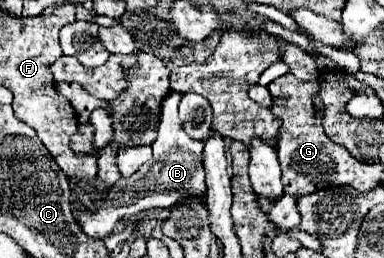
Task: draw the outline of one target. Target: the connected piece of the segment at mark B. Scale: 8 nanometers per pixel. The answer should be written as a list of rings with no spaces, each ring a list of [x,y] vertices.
[[[172,91],[162,101],[162,117],[160,117],[160,125],[158,125],[158,139],[152,143],[154,161],[144,163],[132,177],[120,179],[108,191],[100,191],[94,183],[88,183],[86,191],[92,193],[94,197],[100,197],[100,199],[96,199],[96,203],[98,203],[96,211],[78,209],[78,205],[72,205],[72,211],[78,217],[78,225],[88,237],[104,241],[112,233],[116,221],[122,219],[122,215],[126,215],[126,213],[140,213],[140,211],[146,211],[146,209],[152,209],[152,207],[168,209],[184,197],[198,197],[198,195],[206,193],[204,167],[202,167],[204,143],[190,139],[182,131],[182,125],[180,125],[180,119],[178,119],[180,97],[182,97],[180,93]]]

